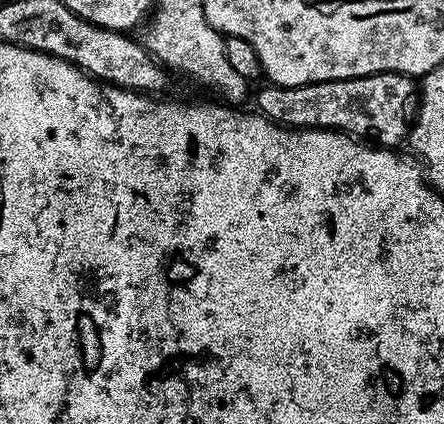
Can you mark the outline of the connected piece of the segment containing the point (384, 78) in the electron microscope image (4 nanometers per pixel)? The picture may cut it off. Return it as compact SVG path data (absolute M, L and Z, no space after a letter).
M376 72L375 74L367 74L366 76L356 76L355 78L347 78L346 80L328 80L327 82L315 82L314 84L304 84L303 86L295 86L288 88L287 86L279 86L278 84L269 84L265 88L256 89L255 100L257 96L256 111L262 116L266 116L268 120L273 120L276 124L286 128L332 128L334 132L346 133L362 142L372 142L374 145L382 148L400 149L402 145L409 139L409 129L413 127L413 122L417 114L417 105L419 103L419 84L412 76L405 76L402 72Z

